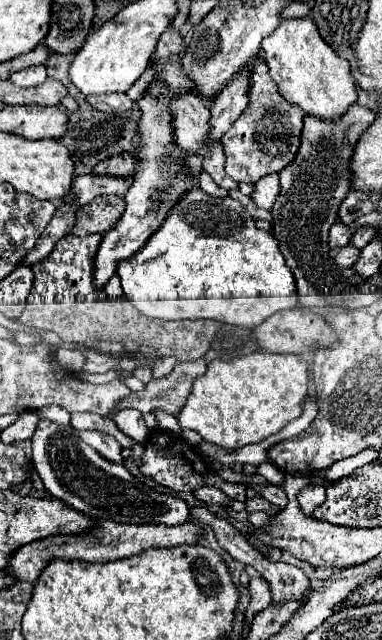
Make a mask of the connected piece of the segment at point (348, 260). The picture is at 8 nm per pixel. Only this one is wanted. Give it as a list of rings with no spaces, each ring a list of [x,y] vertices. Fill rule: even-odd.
[[[342,246],[342,248],[330,250],[330,252],[332,252],[332,258],[336,260],[338,266],[352,266],[360,254],[360,250],[354,246]]]

